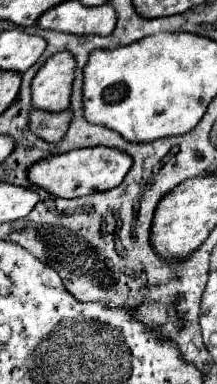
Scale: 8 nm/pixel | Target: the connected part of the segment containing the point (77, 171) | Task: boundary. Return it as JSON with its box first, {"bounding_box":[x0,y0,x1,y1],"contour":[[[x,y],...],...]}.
{"bounding_box":[26,146,132,198],"contour":[[[96,146],[96,148],[70,150],[66,154],[42,158],[34,162],[32,168],[26,170],[26,174],[28,174],[30,184],[44,188],[56,198],[78,198],[78,196],[86,196],[92,192],[104,192],[104,190],[116,188],[124,180],[130,166],[132,166],[132,158],[126,152]]]}

